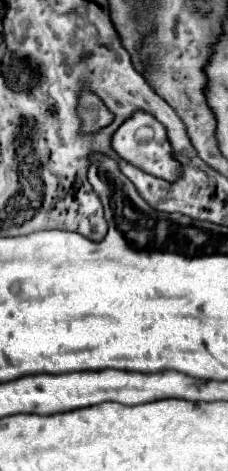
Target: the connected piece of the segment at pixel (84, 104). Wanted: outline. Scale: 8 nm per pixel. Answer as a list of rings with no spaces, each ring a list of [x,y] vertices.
[[[90,91],[80,95],[78,103],[78,115],[82,119],[82,131],[96,131],[100,127],[106,127],[112,121],[112,113],[106,109],[106,105]]]

